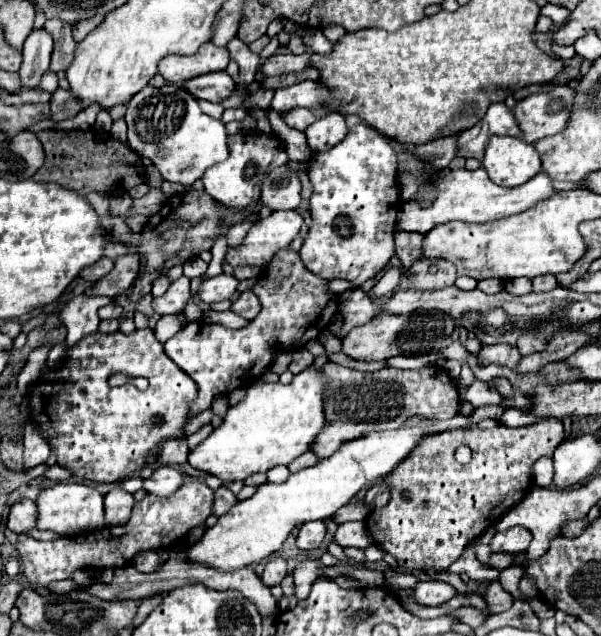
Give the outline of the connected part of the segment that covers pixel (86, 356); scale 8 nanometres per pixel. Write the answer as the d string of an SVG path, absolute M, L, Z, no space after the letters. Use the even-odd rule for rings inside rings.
M150 328L136 330L134 334L126 336L122 332L114 334L90 334L82 338L76 346L72 346L64 362L58 370L52 370L46 378L40 378L28 398L30 398L30 420L38 422L42 436L48 440L52 448L58 450L58 464L70 468L72 474L78 478L88 478L96 482L116 482L122 478L132 476L136 470L142 470L148 462L150 450L158 444L168 440L180 440L186 436L186 422L190 418L190 406L196 394L196 382L180 370L162 350L162 342L154 336ZM114 372L124 372L128 378L144 376L148 378L150 386L142 392L132 382L122 386L108 386L108 378Z

